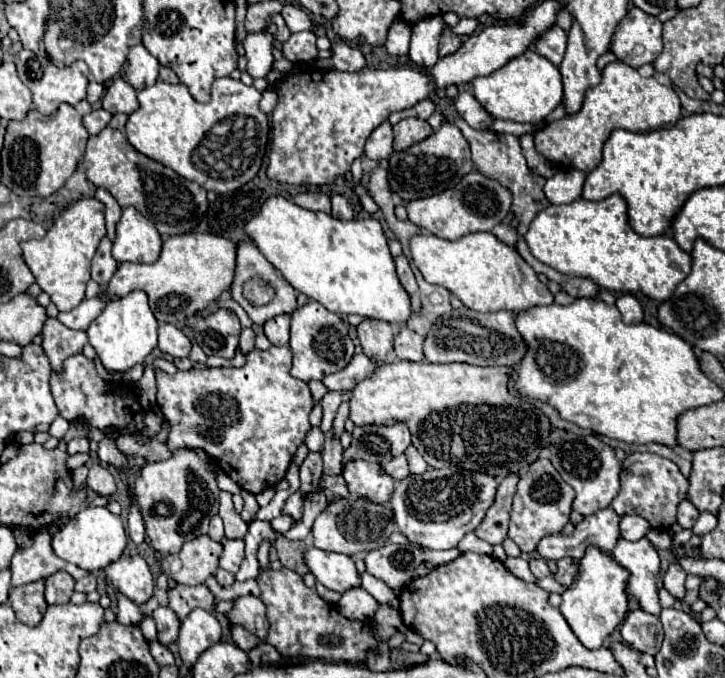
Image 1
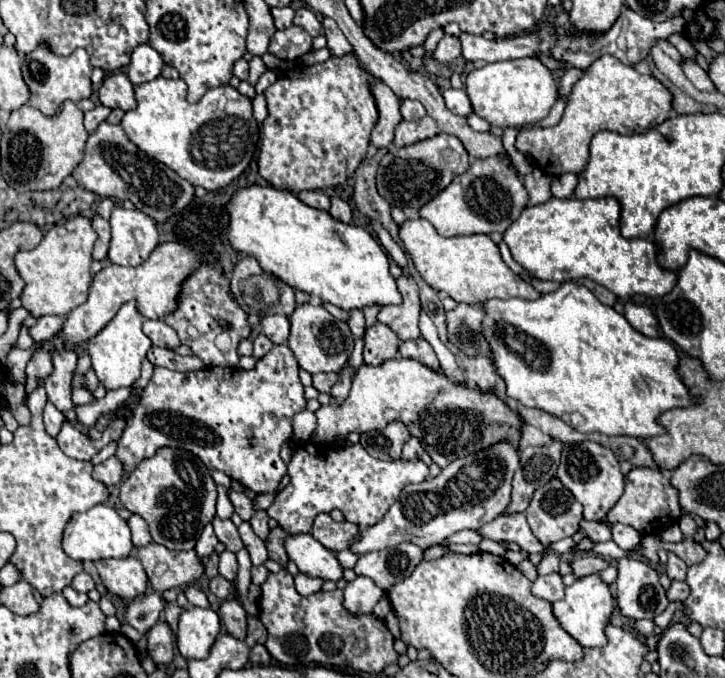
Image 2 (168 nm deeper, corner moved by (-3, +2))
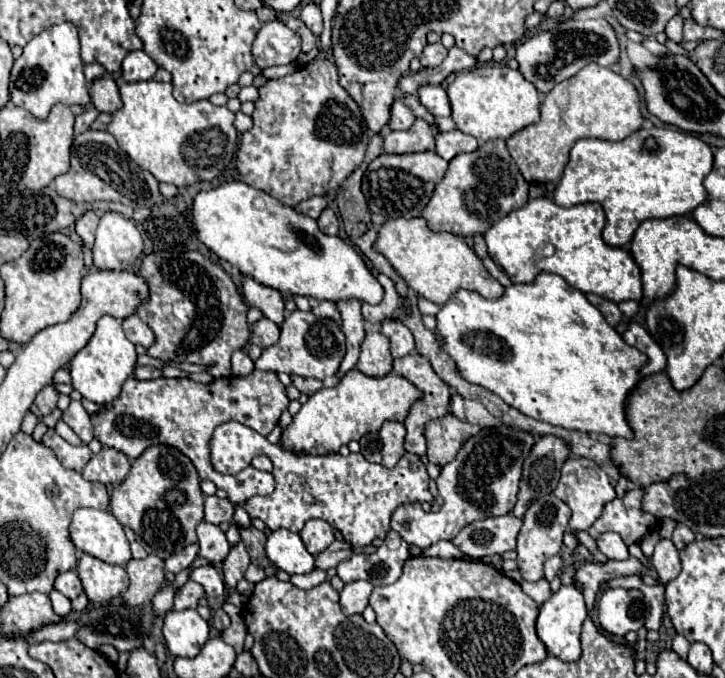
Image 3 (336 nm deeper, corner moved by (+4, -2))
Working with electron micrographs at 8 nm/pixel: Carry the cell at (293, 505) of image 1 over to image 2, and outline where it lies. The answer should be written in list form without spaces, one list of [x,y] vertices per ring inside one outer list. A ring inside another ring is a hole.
[[[307,442],[295,448],[291,462],[287,464],[287,472],[289,484],[277,492],[273,504],[267,508],[269,518],[277,520],[277,524],[287,534],[309,532],[315,516],[321,512],[331,512],[333,508],[341,510],[343,516],[359,528],[375,526],[409,482],[417,484],[429,478],[429,466],[419,458],[383,462],[371,458],[361,444],[335,450],[315,442]]]

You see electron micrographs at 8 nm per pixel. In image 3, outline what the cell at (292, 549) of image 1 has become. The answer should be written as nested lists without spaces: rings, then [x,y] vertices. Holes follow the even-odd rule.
[[[240,528],[240,536],[242,536],[242,542],[246,544],[248,548],[248,554],[252,558],[252,564],[260,566],[260,568],[268,568],[270,566],[270,560],[264,552],[264,540],[266,540],[266,532],[260,532],[256,528]]]

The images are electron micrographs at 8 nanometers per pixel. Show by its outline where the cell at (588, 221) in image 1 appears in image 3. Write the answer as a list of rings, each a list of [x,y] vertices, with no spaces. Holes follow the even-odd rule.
[[[536,198],[524,208],[514,210],[498,220],[484,234],[484,240],[492,260],[504,268],[514,284],[532,284],[540,272],[552,272],[562,276],[580,292],[592,292],[612,302],[640,302],[644,298],[640,268],[630,252],[608,246],[602,240],[604,224],[606,214],[598,202],[562,208],[550,198]],[[548,244],[554,248],[554,254],[542,256],[540,250]]]

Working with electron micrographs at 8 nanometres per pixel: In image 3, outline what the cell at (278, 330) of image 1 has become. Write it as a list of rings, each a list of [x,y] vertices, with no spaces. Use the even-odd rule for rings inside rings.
[[[260,318],[252,324],[252,342],[260,348],[268,348],[280,340],[280,328],[268,318]]]

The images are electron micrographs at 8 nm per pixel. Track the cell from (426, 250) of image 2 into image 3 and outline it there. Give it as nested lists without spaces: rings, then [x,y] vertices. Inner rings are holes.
[[[396,218],[388,220],[378,230],[376,248],[390,260],[390,264],[402,274],[410,288],[414,288],[420,296],[434,304],[444,304],[452,292],[472,290],[488,300],[498,300],[504,294],[504,286],[492,278],[492,274],[484,268],[482,260],[460,236],[454,234],[436,234],[428,230],[424,218]]]

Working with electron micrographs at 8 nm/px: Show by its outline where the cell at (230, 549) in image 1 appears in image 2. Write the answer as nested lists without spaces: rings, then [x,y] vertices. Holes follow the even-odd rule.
[[[223,552],[221,554],[221,558],[219,558],[219,574],[225,580],[235,582],[235,578],[237,578],[237,560],[235,560],[233,552]]]

